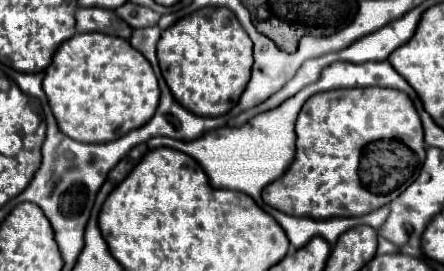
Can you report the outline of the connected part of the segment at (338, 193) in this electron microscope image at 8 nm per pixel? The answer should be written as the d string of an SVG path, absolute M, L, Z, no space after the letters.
M341 88L311 96L297 118L297 156L289 170L271 182L261 198L267 206L289 216L309 216L315 220L335 216L361 216L387 206L409 184L415 182L425 162L425 140L419 114L409 96L391 88Z

